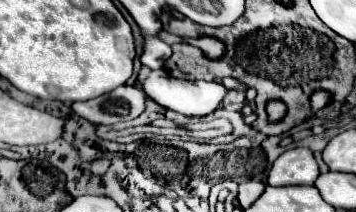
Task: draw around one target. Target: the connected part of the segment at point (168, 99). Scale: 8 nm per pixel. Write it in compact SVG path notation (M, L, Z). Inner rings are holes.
M165 68L149 74L149 78L141 82L141 88L157 104L175 110L179 114L187 112L185 116L207 116L219 106L219 102L227 94L227 88L223 88L223 84L219 82L177 80L171 78ZM175 86L181 90L175 90Z

